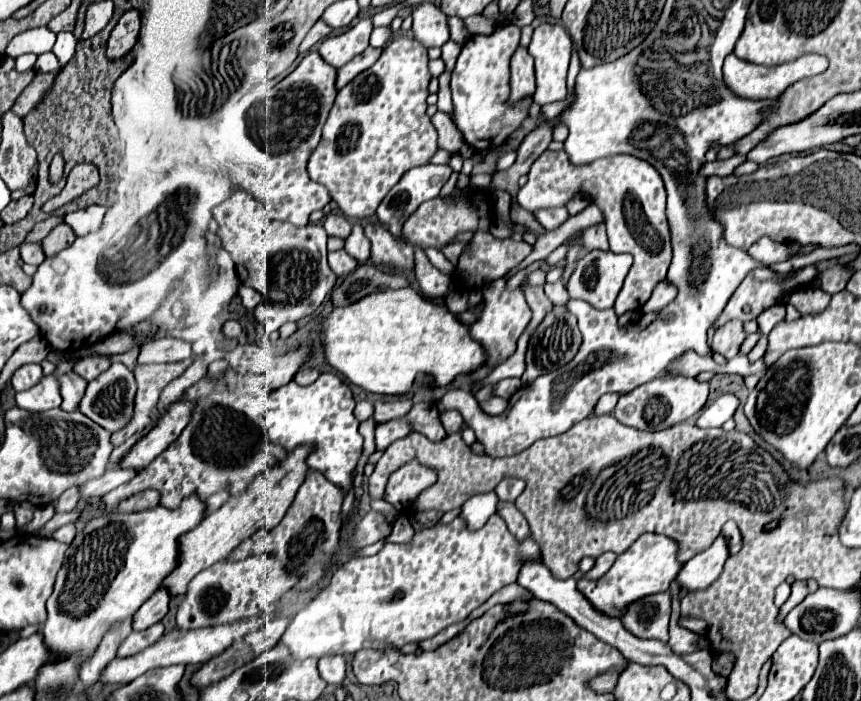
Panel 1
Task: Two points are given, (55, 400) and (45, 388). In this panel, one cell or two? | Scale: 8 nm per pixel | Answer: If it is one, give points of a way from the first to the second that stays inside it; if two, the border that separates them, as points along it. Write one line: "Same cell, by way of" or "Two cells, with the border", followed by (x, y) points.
Same cell, by way of (52, 394)

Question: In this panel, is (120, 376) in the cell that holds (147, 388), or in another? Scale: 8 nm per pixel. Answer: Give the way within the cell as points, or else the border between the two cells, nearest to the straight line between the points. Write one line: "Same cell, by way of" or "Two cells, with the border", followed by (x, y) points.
Two cells, with the border (111, 433), (116, 433), (116, 430), (121, 430), (132, 419), (132, 414), (135, 406), (134, 400), (137, 392), (137, 382), (133, 371)

